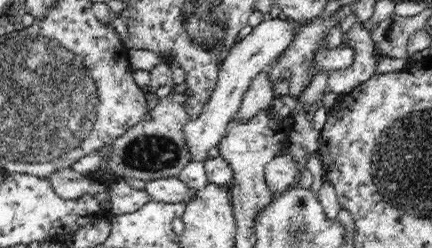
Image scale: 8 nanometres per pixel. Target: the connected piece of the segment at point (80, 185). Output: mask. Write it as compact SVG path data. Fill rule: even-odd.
M72 167L54 171L48 177L48 180L55 194L61 197L61 199L76 199L88 192L98 194L108 189L108 182L87 180L85 176L81 176Z

